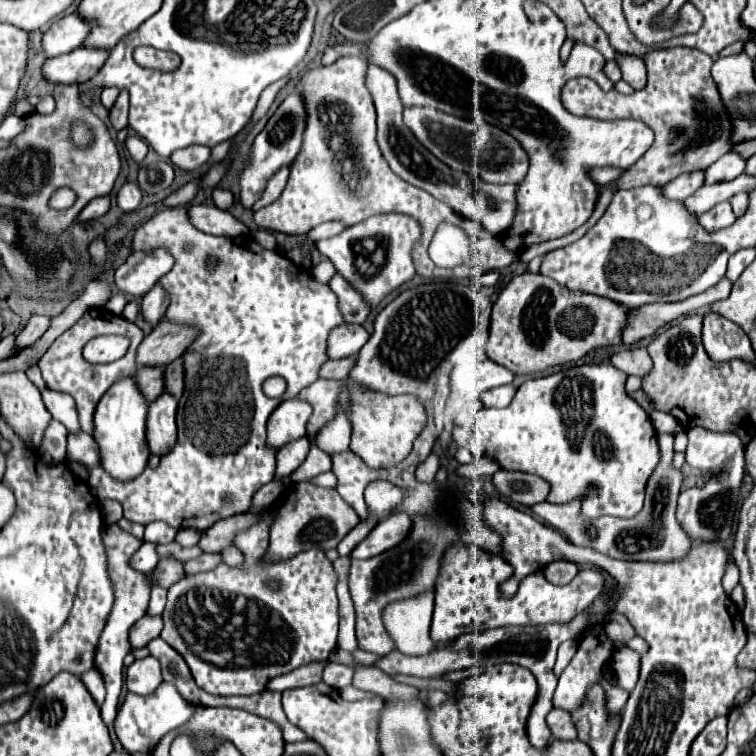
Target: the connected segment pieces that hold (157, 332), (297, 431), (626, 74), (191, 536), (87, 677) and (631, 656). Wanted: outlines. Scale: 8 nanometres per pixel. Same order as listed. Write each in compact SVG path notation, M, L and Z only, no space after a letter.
M160 321L150 335L138 345L136 363L142 365L168 365L170 361L182 357L186 347L194 341L194 329L186 325L172 325L170 321Z
M300 399L282 401L268 421L268 439L270 449L282 449L286 443L306 435L306 421L312 415L312 407Z
M616 55L616 61L622 69L622 79L626 83L630 83L634 89L644 89L646 85L646 67L642 65L642 61L634 55Z
M180 529L178 531L178 535L176 535L176 541L180 543L180 545L184 545L184 547L190 547L190 545L196 545L198 543L198 539L200 539L200 533L194 533L194 531L190 531L190 529Z
M88 669L82 677L80 677L86 685L86 689L90 691L90 695L94 697L94 701L98 705L102 705L104 697L106 697L106 687L104 687L104 681L102 681L102 673L98 673L98 669Z
M620 645L614 649L610 665L612 665L614 673L618 675L618 687L630 693L638 681L640 655L634 653L632 649L628 649L626 645Z

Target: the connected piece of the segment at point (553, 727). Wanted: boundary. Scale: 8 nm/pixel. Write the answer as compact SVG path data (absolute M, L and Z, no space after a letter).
M552 709L546 715L546 723L548 723L554 739L560 739L560 741L574 741L576 739L576 729L572 725L572 717L568 711Z

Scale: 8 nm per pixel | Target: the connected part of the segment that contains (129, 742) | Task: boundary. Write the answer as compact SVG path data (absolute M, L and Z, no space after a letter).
M162 683L152 695L146 695L146 697L128 693L114 719L114 731L128 753L136 753L136 751L150 753L158 745L158 741L162 739L164 733L186 723L192 713L194 713L194 707L180 697L180 693L174 689L174 685Z

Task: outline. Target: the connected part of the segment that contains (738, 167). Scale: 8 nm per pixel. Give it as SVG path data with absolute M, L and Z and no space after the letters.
M726 153L726 157L720 157L714 165L710 165L710 169L706 169L704 185L732 181L734 177L738 177L744 171L744 167L746 167L746 161L740 155Z

